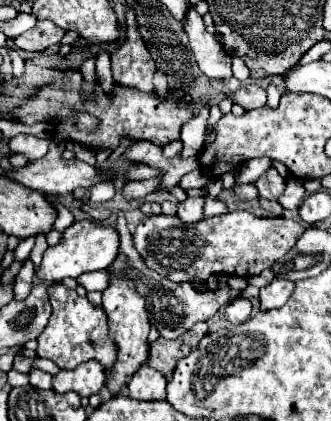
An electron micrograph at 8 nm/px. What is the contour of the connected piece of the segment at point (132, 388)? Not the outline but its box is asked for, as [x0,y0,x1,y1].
[128,361,166,401]

